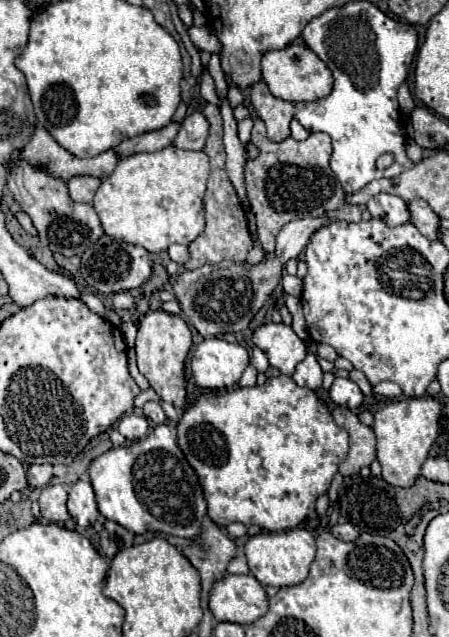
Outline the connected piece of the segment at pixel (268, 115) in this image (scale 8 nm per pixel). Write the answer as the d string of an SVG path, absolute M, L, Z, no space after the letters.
M257 82L251 86L251 104L257 112L257 116L267 126L267 138L273 142L285 140L291 130L289 122L295 116L295 106L291 102L285 102L281 98L275 98L265 82Z

